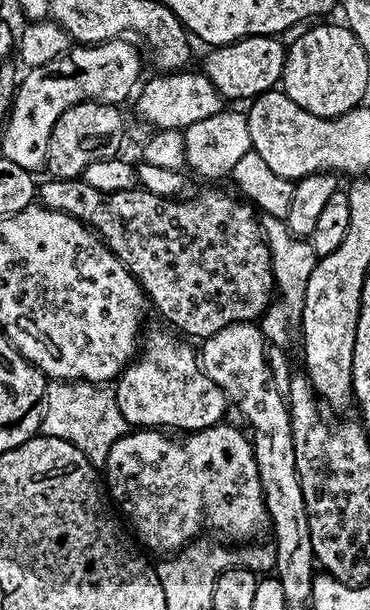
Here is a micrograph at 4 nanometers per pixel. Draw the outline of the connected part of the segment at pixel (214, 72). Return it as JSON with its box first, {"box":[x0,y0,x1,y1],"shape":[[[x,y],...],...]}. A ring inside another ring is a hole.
{"box":[202,36,286,101],"shape":[[[247,36],[232,44],[217,44],[209,47],[204,56],[202,71],[225,101],[251,101],[263,92],[271,92],[281,83],[284,74],[286,47],[276,36]]]}

